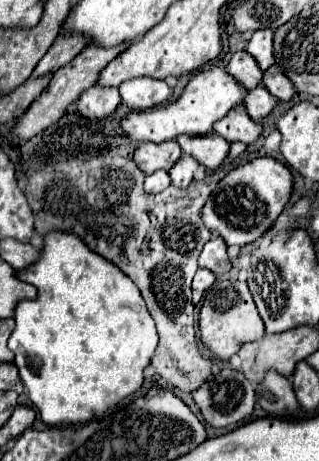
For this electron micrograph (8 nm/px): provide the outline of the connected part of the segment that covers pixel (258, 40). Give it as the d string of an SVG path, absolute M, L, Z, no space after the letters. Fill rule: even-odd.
M258 29L252 33L246 51L258 61L258 67L266 71L270 65L274 65L274 47L272 47L272 31L270 29Z

